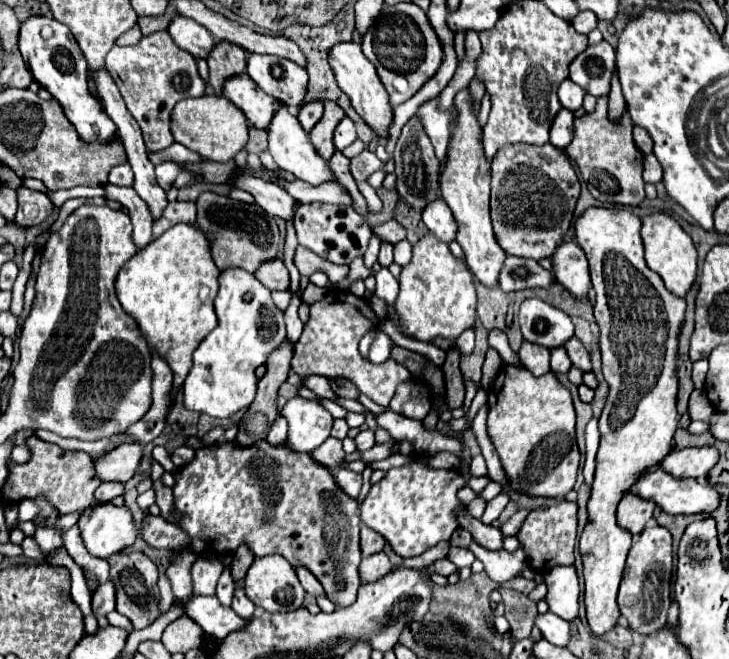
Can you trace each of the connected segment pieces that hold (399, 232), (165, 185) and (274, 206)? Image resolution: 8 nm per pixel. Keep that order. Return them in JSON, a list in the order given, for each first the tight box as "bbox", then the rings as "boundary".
[{"bbox":[374,219,406,243],"boundary":[[[396,219],[374,227],[374,233],[376,233],[382,241],[390,241],[390,243],[398,243],[398,241],[406,239],[406,229],[404,229]]]},{"bbox":[156,161,180,189],"boundary":[[[166,161],[166,163],[160,163],[156,165],[156,179],[158,179],[158,185],[162,189],[170,189],[172,187],[172,181],[176,179],[176,175],[180,173],[180,165],[176,165],[174,161]]]},{"bbox":[236,177,294,221],"boundary":[[[240,177],[240,181],[236,181],[236,187],[252,193],[256,203],[268,215],[280,217],[284,221],[294,217],[294,197],[290,197],[278,185],[264,181],[264,179],[258,179],[258,177]]]}]

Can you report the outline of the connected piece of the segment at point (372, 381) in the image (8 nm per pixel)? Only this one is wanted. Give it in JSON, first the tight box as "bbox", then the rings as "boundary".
{"bbox":[292,287,412,407],"boundary":[[[338,287],[330,289],[322,301],[310,305],[310,319],[304,325],[302,337],[296,343],[292,369],[300,377],[308,377],[308,375],[322,375],[328,379],[346,377],[360,389],[360,393],[368,395],[378,405],[388,407],[398,385],[408,381],[412,375],[404,365],[396,363],[394,359],[376,365],[360,355],[358,351],[360,339],[366,335],[366,331],[378,325],[380,325],[380,317],[374,313],[374,309],[366,299],[360,299],[350,291]]]}

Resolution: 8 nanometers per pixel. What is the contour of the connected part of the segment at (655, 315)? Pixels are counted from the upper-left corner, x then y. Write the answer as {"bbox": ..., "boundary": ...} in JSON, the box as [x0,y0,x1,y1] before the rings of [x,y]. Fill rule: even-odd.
{"bbox":[576,209,686,635],"boundary":[[[586,209],[576,221],[576,243],[584,249],[590,265],[592,287],[596,291],[594,317],[600,327],[600,351],[602,351],[602,373],[608,383],[608,397],[600,415],[600,449],[596,455],[596,475],[592,483],[592,497],[588,501],[588,523],[580,535],[580,553],[584,561],[584,585],[586,585],[586,615],[594,635],[612,631],[618,623],[620,611],[616,605],[618,585],[622,579],[628,549],[632,547],[632,535],[618,527],[616,505],[626,495],[626,489],[636,477],[658,465],[664,455],[672,449],[672,437],[678,429],[678,335],[684,325],[686,301],[668,293],[660,275],[650,271],[644,261],[644,245],[640,237],[642,221],[626,209]]]}

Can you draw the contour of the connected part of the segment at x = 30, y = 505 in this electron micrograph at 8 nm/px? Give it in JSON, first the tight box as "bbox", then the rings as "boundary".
{"bbox":[20,499,38,521],"boundary":[[[24,499],[24,501],[20,501],[20,521],[32,521],[34,519],[34,513],[38,511],[38,507],[34,505],[34,501],[30,501],[30,499]]]}

